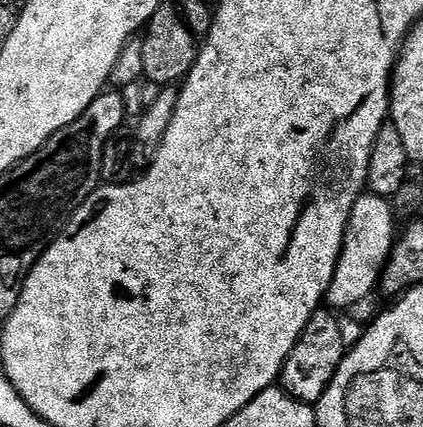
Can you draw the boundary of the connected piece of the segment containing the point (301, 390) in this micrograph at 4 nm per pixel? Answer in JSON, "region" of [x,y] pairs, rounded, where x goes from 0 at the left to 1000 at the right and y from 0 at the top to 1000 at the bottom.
{"region":[[[778,721],[745,728],[669,852],[660,904],[697,937],[747,946],[764,918],[773,918],[783,890],[792,890],[792,871],[801,871],[801,852],[820,827],[820,801],[816,810],[816,782],[806,775],[806,754],[794,742],[804,745]]]}

